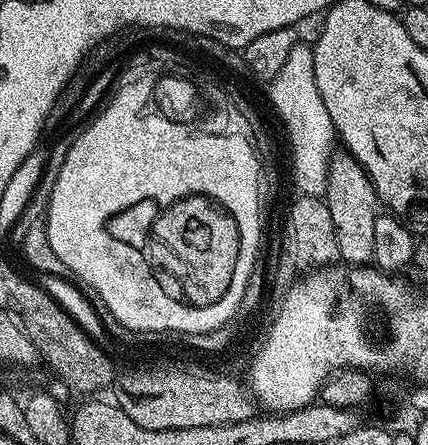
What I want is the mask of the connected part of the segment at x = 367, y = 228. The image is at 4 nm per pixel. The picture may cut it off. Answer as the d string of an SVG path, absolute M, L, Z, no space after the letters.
M351 152L333 153L329 176L322 195L334 220L334 236L338 240L339 261L349 266L362 266L372 262L374 252L374 220L378 213L376 189L364 166Z

